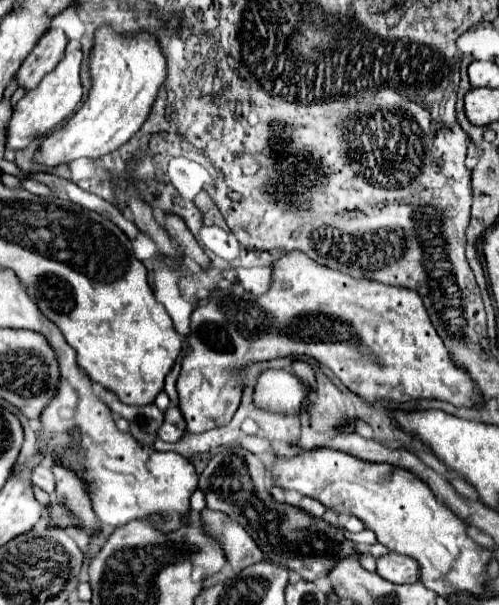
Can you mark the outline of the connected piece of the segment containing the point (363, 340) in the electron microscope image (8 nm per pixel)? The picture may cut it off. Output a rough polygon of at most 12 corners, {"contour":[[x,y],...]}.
{"contour":[[299,251],[191,313],[189,433],[253,361],[307,357],[369,405],[483,405],[419,293]]}

